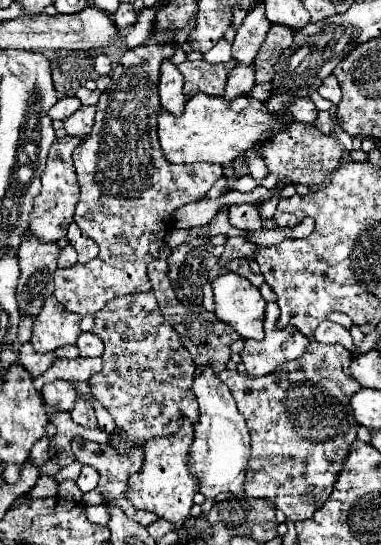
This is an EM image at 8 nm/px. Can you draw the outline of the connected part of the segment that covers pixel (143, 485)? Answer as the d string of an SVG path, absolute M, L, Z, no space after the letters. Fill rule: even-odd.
M181 417L181 429L177 433L169 437L155 437L145 441L143 469L141 473L129 479L129 493L127 493L129 501L137 509L153 511L159 517L171 521L175 529L179 529L189 517L189 509L193 507L193 497L197 493L197 481L189 475L189 467L187 467L191 441L193 441L193 425L191 421L185 421L185 417Z

